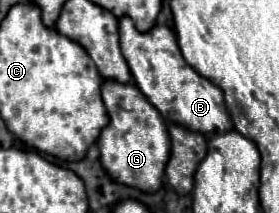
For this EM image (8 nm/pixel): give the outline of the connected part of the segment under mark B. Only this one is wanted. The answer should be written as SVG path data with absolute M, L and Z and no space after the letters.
M130 17L118 21L120 29L120 49L128 61L130 73L138 89L148 97L148 101L160 111L166 121L186 125L198 133L226 133L232 129L232 119L228 115L222 89L212 81L202 77L194 67L190 67L176 43L176 35L168 25L154 25L150 31L142 33L134 27Z

